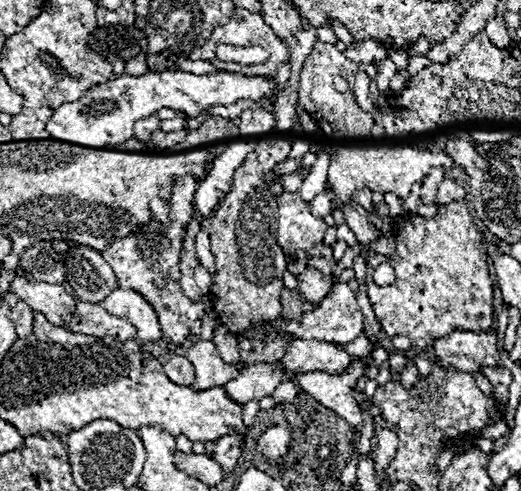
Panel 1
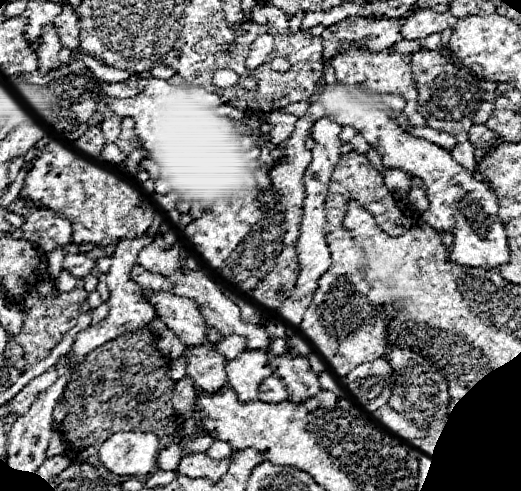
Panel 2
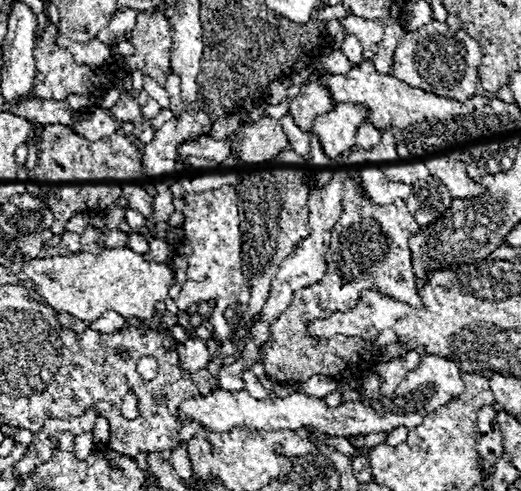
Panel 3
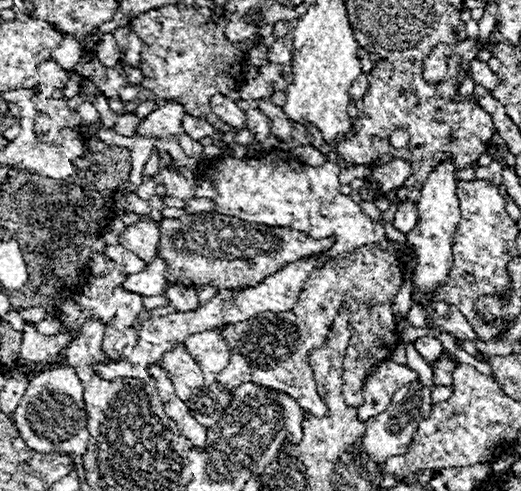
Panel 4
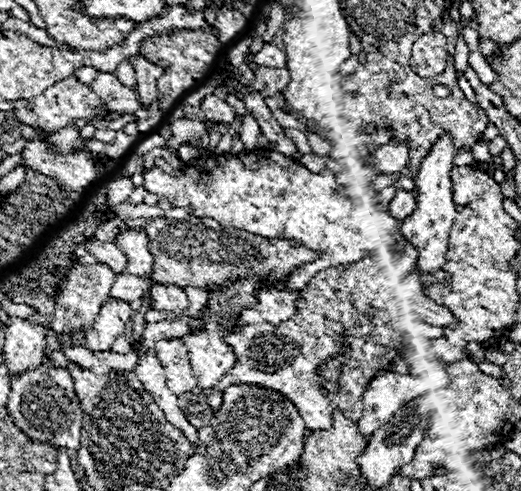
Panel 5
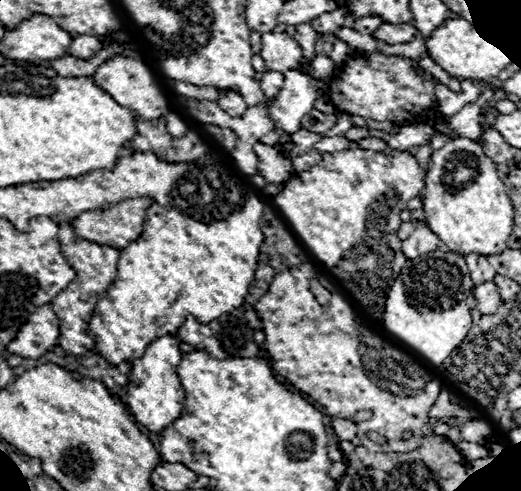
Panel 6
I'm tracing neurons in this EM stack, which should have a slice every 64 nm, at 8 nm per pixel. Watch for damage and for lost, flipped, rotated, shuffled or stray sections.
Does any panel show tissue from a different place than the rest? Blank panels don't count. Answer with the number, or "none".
6

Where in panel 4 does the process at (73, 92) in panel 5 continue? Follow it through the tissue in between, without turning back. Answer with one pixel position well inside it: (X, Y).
(47, 77)

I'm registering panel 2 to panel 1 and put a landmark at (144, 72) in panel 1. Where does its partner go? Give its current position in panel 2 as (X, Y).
(452, 158)

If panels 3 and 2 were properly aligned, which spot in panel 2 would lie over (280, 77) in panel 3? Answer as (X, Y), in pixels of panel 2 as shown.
(174, 384)

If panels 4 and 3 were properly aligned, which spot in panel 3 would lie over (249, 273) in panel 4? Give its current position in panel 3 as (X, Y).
(292, 225)

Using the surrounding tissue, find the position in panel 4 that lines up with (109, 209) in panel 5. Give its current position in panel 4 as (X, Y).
(118, 208)

